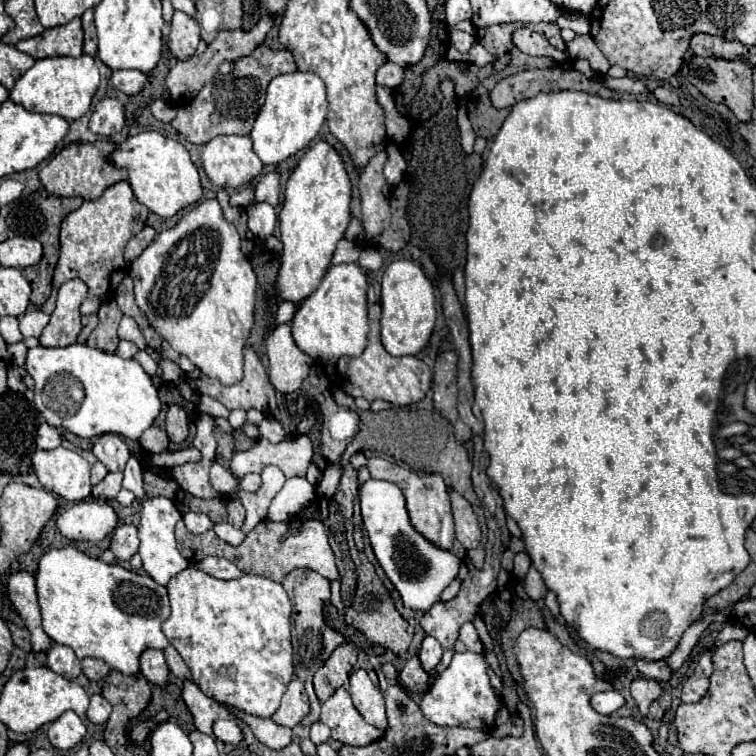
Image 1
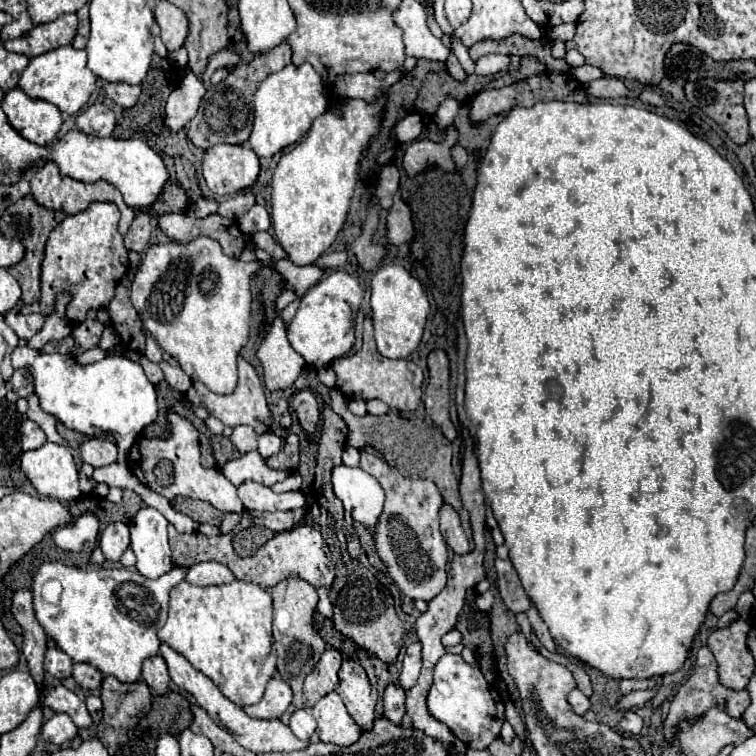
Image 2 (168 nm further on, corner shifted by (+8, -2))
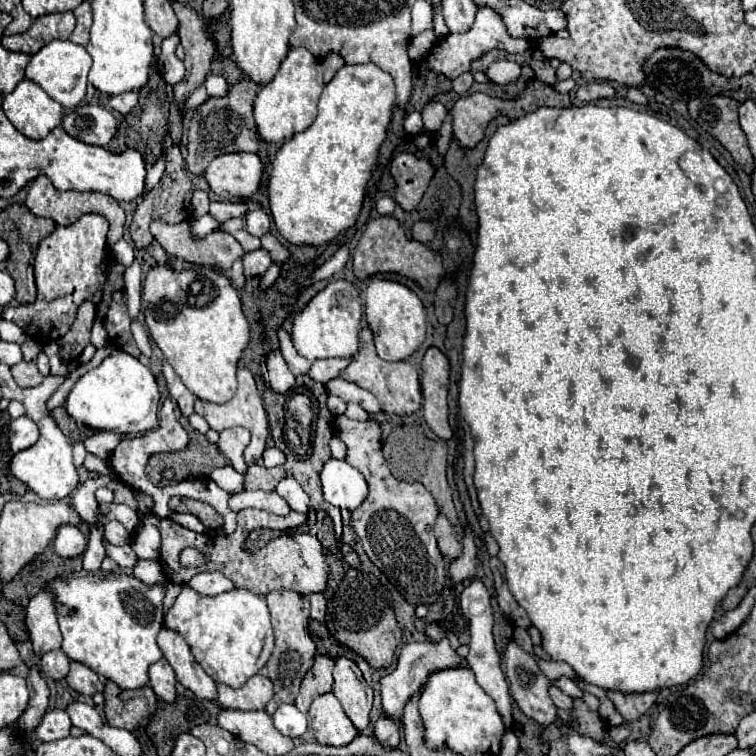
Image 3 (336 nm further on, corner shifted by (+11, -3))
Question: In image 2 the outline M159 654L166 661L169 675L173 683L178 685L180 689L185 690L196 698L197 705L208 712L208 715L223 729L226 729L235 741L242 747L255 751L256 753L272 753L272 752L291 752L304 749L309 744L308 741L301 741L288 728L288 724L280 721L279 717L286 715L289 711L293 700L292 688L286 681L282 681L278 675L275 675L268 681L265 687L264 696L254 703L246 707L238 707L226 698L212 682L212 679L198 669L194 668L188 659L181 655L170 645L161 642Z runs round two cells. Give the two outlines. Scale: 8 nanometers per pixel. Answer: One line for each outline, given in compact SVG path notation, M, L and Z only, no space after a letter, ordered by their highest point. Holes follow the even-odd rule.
M161 642L159 654L166 661L173 683L190 695L193 695L196 698L197 705L206 710L216 725L226 729L242 747L249 749L249 751L255 751L256 753L272 753L298 751L299 749L306 748L309 744L308 741L298 739L292 733L292 730L288 728L288 724L284 724L280 719L256 719L249 717L241 707L232 703L230 699L221 693L220 689L216 687L216 684L212 682L210 677L194 668L184 655L172 649L170 645Z
M275 675L266 684L264 696L260 701L241 708L252 718L279 719L280 716L288 713L292 700L293 693L290 685Z

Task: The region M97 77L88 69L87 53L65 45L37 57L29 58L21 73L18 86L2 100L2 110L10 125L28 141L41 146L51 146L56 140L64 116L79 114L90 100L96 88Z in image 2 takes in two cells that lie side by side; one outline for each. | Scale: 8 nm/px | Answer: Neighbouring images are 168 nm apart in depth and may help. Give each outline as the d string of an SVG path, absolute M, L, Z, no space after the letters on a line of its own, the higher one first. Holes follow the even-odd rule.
M70 44L29 58L17 87L23 89L30 97L44 98L52 102L64 116L70 116L79 114L84 109L95 91L96 80L96 75L88 69L86 51L75 49Z
M18 87L5 92L2 110L24 139L41 146L51 146L56 140L64 118L52 102L30 97Z

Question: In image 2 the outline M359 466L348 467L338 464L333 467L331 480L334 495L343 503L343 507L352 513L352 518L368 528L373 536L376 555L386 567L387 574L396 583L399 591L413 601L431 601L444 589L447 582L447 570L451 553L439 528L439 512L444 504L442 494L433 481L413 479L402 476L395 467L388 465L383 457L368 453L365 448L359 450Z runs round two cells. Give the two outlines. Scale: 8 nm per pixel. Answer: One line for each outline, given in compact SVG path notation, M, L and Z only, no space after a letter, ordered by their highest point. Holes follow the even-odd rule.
M365 448L360 449L359 452L360 469L370 473L370 475L377 479L385 496L380 518L378 518L372 534L376 555L378 555L382 564L386 567L387 574L390 575L389 577L392 578L392 581L396 583L399 591L405 597L409 597L413 601L431 601L446 585L448 564L451 557L449 547L439 528L439 512L442 504L444 504L442 494L440 494L438 487L436 487L433 481L404 477L395 467L388 465L383 457L368 453Z
M346 464L333 467L331 480L334 495L352 513L352 518L364 524L372 535L385 501L380 483L360 466L348 467Z

